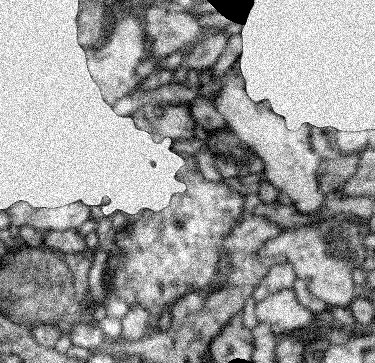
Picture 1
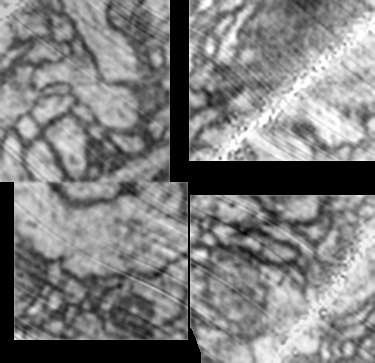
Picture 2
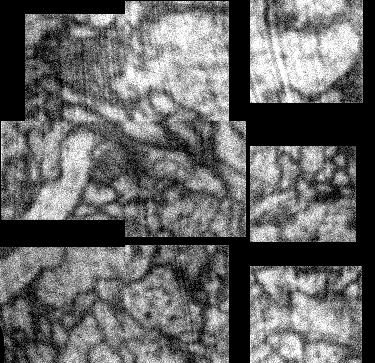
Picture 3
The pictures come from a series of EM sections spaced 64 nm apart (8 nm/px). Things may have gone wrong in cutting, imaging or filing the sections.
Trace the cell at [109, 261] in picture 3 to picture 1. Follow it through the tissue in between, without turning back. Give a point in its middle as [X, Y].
[324, 255]

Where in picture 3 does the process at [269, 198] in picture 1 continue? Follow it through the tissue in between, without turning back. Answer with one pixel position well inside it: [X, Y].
[98, 195]

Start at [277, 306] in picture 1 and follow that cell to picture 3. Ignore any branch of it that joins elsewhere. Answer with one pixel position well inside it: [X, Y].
[73, 359]

